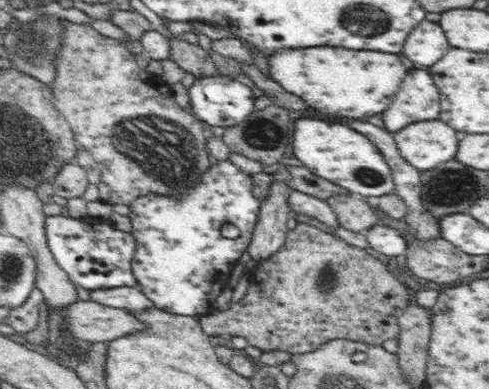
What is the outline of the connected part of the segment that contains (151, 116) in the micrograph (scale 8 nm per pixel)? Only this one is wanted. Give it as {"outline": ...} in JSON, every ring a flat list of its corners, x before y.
{"outline":[[62,20,60,24,63,27,63,37,61,37,61,44,63,45,61,45,61,49,56,54,56,60,54,61,54,65,56,65,55,79,49,87,52,89,53,103,57,111,60,112,64,127,72,131,78,147,88,150,102,169,101,182,97,183,100,191,99,199,110,204,119,205,121,203,121,205,129,206,131,201,137,199,137,197,143,197,147,193,159,193,159,195,173,195,173,193,177,193,179,195,179,193,183,193,183,189,185,191,191,189,191,185,195,185,197,177,206,173,206,169,211,167,211,161,207,158,209,154,207,135,202,122,193,116,187,108,183,108,183,105,175,102,172,98,171,89,167,89,167,85,163,85,163,79,151,81,151,76,149,77,147,72,139,68,139,64,135,61,133,54,120,44,120,41,101,35,101,33,95,31,88,24,73,23,69,20]]}

